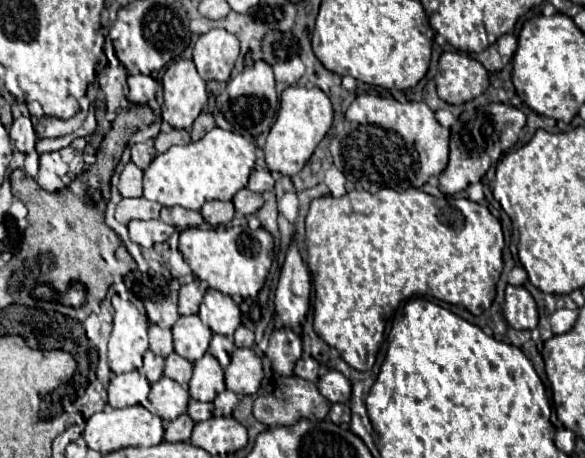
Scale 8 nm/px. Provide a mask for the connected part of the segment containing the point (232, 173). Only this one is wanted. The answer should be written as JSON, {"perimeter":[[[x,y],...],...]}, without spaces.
{"perimeter":[[[215,127],[199,141],[173,145],[169,151],[157,155],[145,169],[143,197],[165,207],[181,205],[195,211],[211,199],[231,201],[239,189],[247,187],[249,173],[255,167],[255,151],[257,147],[247,137]]]}

